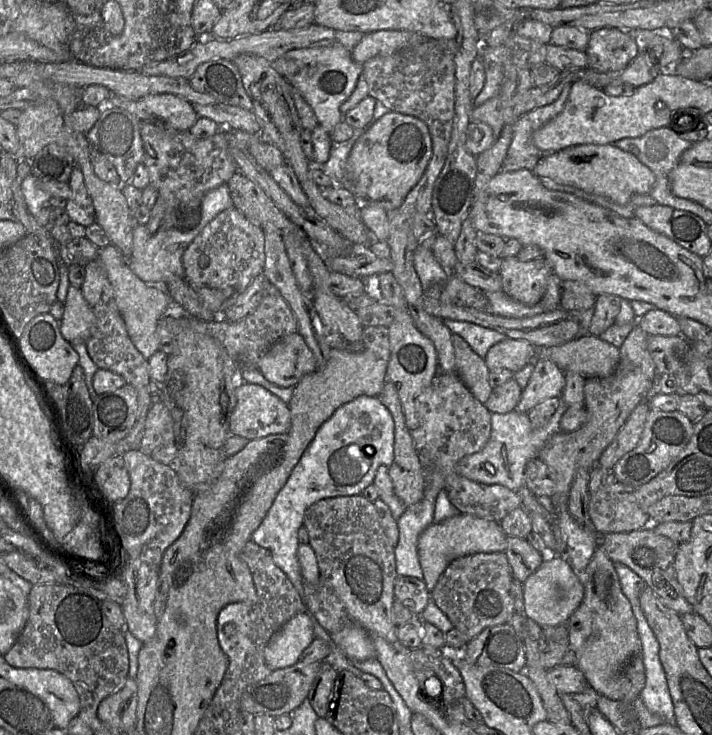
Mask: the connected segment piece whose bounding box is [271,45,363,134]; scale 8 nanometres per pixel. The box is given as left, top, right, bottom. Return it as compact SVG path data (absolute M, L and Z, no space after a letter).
M323 46L292 49L271 63L312 107L320 124L328 133L343 120L341 105L352 94L363 65L354 61L352 50L342 46Z

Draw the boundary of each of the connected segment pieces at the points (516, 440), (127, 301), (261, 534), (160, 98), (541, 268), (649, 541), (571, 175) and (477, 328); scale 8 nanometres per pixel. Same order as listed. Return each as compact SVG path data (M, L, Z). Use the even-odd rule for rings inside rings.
M562 396L559 397L559 400L560 404L550 421L540 429L532 427L528 413L517 410L505 414L493 413L491 415L491 435L488 442L481 451L462 458L457 464L456 472L475 482L486 485L497 484L519 492L526 485L525 467L527 462L538 457L545 442L561 431L560 420L569 406L564 402ZM487 465L493 466L493 473L487 472L490 469Z
M110 244L101 248L99 260L106 269L109 282L114 291L116 305L124 319L128 335L144 358L149 360L159 350L157 335L159 320L171 309L174 302L165 291L165 284L148 284L136 276L129 268L127 259L117 246Z
M359 396L343 404L317 430L313 440L278 492L251 541L267 549L284 571L301 598L304 582L297 556L298 530L306 509L329 497L360 495L373 483L379 466L390 466L394 459L394 421L390 411L377 397Z
M152 94L138 101L155 119L177 131L189 131L199 118L191 102L174 94Z
M544 256L527 262L520 261L518 257L504 257L499 270L502 291L528 306L541 301L552 274L552 267Z
M651 523L648 527L628 533L600 535L599 540L599 547L604 549L613 563L622 563L633 570L667 607L681 617L685 613L692 613L693 607L686 599L674 569L673 563L679 544L681 543L657 534Z
M581 144L545 153L536 164L534 173L540 178L550 178L559 184L605 196L622 205L635 195L650 194L656 183L655 174L636 156L613 144Z
M443 320L452 334L461 336L470 347L485 358L489 349L507 338L506 335L471 322Z

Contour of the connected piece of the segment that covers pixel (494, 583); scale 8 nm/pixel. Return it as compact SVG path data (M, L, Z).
M504 552L476 553L462 556L447 565L431 591L431 599L449 618L454 627L470 641L485 628L507 624L511 619L514 613L514 599L510 591L512 578L512 571Z

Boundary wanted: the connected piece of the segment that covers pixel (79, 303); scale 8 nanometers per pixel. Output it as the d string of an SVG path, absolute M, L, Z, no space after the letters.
M70 285L60 320L63 337L70 343L87 342L95 326L95 315L85 300L81 287Z

